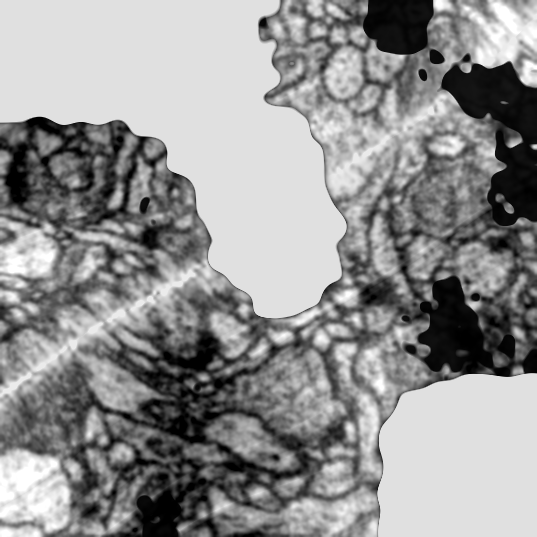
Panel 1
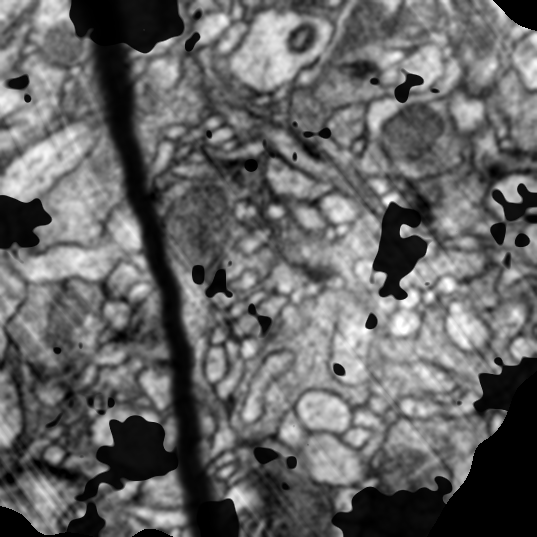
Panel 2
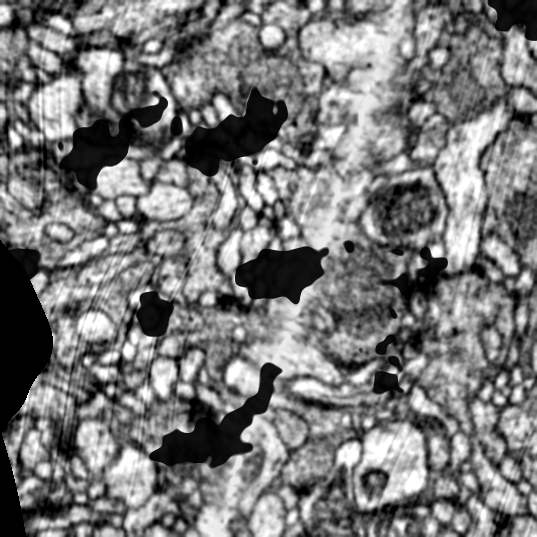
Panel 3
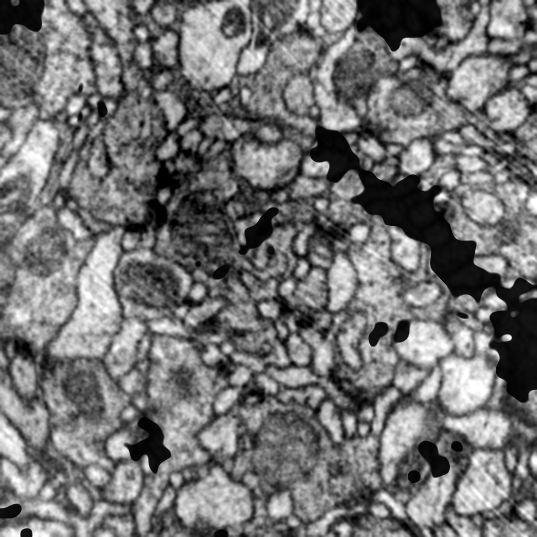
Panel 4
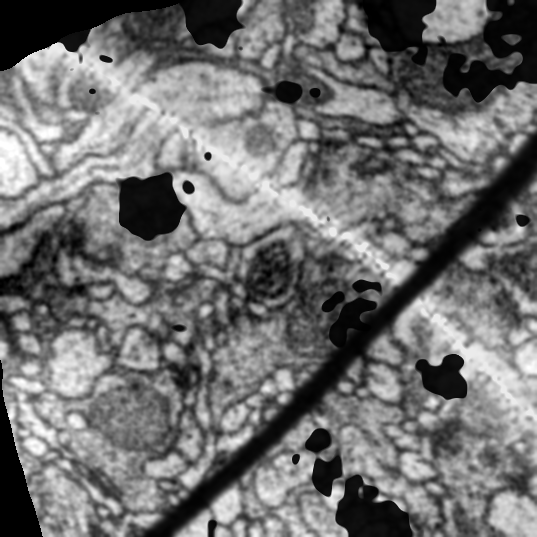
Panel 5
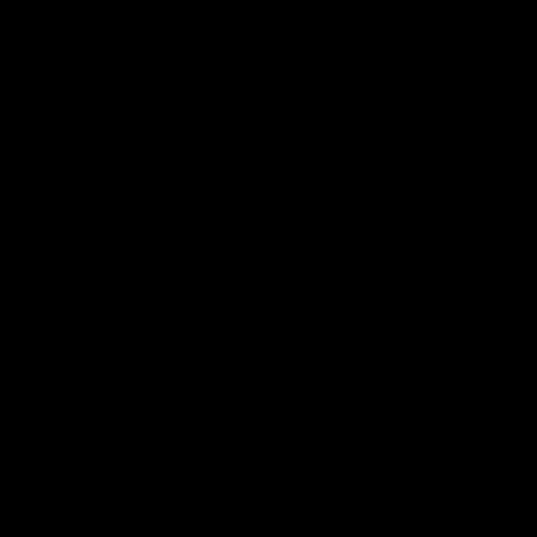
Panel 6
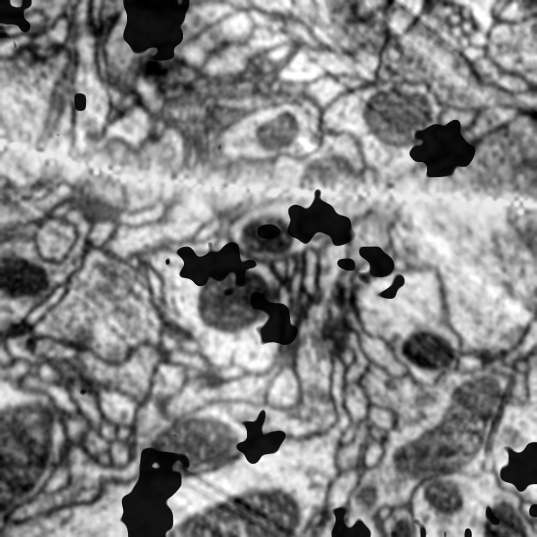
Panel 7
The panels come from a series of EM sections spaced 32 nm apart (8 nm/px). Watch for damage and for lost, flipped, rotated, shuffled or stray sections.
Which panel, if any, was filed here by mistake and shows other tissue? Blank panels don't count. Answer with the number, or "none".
7

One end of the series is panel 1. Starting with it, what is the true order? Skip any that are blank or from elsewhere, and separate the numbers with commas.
1, 2, 5, 3, 4

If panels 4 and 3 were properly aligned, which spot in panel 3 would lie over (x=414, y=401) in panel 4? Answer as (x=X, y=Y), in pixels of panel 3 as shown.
(x=158, y=155)

